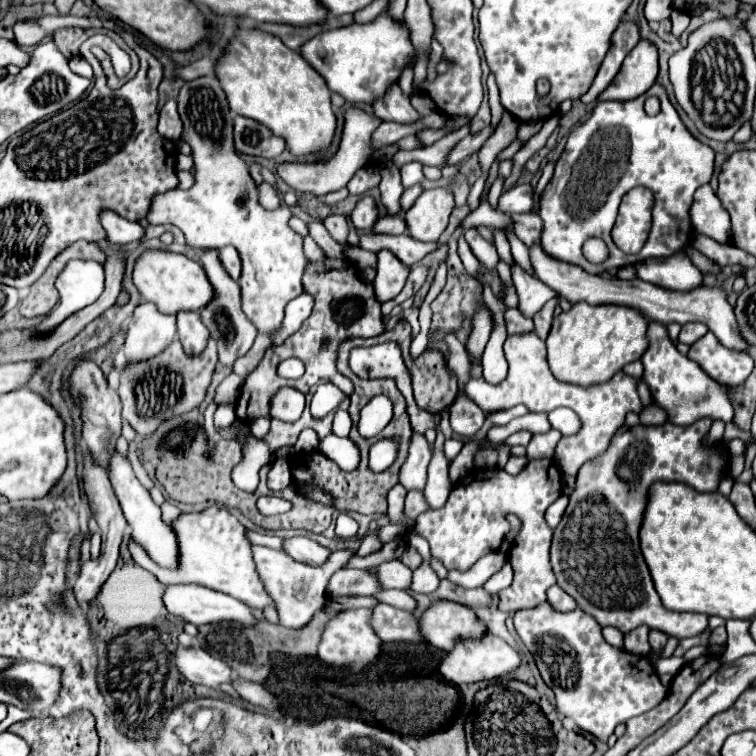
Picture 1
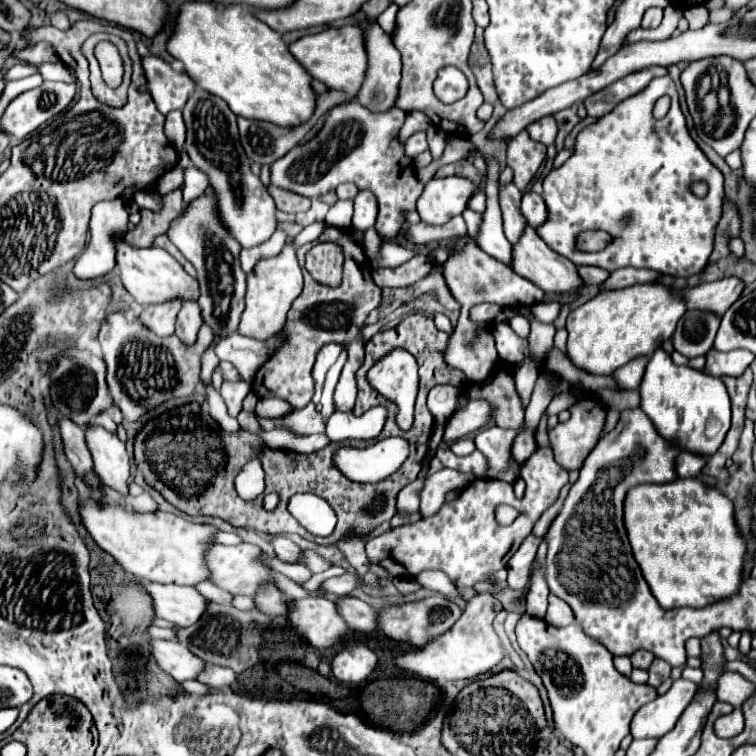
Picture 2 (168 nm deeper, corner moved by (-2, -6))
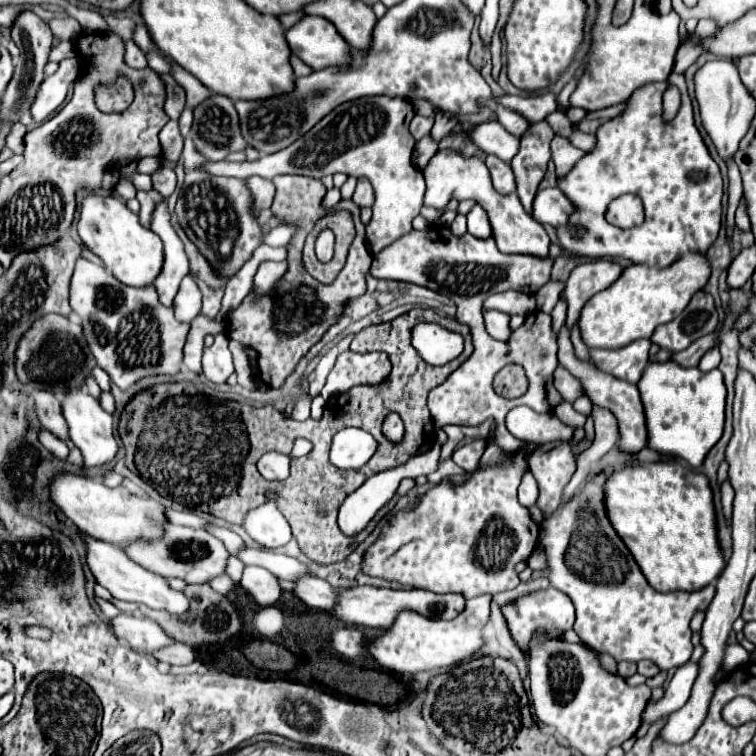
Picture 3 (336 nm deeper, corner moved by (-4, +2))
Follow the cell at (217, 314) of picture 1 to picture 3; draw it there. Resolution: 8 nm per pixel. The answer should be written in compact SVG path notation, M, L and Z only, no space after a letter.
M184 138L182 164L186 170L186 180L180 188L174 212L178 216L180 228L196 244L214 272L220 278L232 278L238 274L244 262L252 258L254 248L264 242L264 232L250 212L250 194L246 182L236 178L218 178L202 172L200 164L204 160L206 158L194 148L194 142L190 138Z

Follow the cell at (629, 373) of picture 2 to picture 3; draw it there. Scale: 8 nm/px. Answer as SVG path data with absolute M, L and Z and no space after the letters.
M650 340L632 342L620 350L590 350L598 370L608 372L620 380L636 384L650 360Z

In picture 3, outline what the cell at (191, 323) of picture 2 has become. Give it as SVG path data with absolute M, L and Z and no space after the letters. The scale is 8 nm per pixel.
M186 276L180 284L180 290L174 298L174 306L172 306L176 320L180 322L192 322L200 310L202 310L202 294L198 284L194 282L194 278Z

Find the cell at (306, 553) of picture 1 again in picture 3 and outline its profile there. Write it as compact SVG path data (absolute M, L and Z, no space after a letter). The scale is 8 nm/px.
M272 494L264 502L264 506L258 506L248 512L242 526L262 548L270 550L288 544L292 538L292 530L286 518L280 514L276 498L272 498Z

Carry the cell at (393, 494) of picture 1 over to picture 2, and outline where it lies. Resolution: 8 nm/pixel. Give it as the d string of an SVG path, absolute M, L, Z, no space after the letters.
M416 478L414 482L410 482L408 486L404 486L398 494L398 510L406 510L406 512L416 512L418 504L420 504L420 492L424 486L424 478Z

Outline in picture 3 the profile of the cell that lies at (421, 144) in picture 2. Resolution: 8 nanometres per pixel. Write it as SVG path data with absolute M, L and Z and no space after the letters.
M416 114L416 118L410 122L410 134L414 136L414 140L420 140L420 138L428 136L432 126L434 126L434 118L422 118Z

